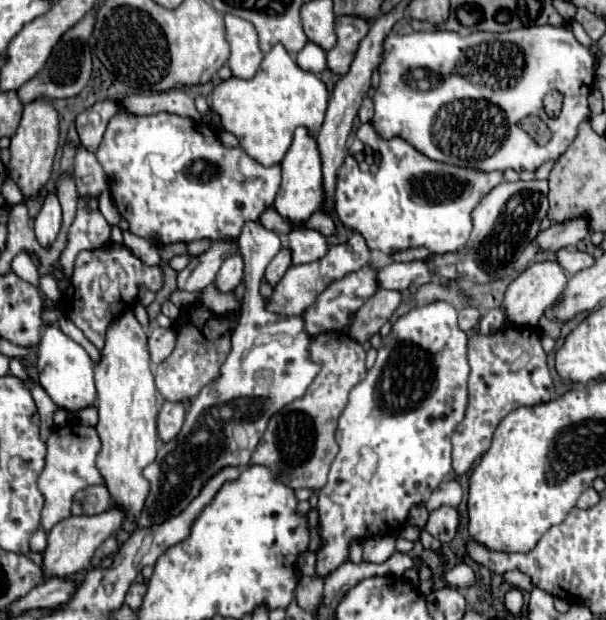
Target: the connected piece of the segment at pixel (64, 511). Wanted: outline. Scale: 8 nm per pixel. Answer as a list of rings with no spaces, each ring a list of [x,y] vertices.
[[[73,423],[67,427],[57,427],[49,439],[47,439],[47,457],[45,457],[45,467],[43,473],[39,475],[39,491],[45,497],[45,509],[41,513],[43,529],[51,531],[55,523],[61,519],[69,517],[71,509],[71,499],[77,491],[89,487],[89,485],[99,485],[103,483],[103,477],[99,475],[95,467],[95,457],[101,449],[99,435],[95,427],[83,425],[83,423]]]

